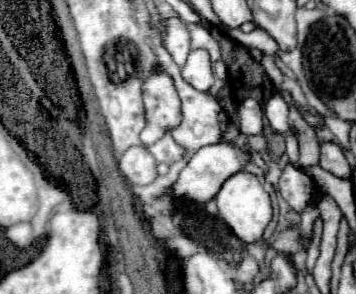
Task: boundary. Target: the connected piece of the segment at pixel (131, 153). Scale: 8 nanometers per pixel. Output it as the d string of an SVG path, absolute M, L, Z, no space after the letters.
M143 147L127 149L119 159L119 169L129 185L147 185L157 177L155 161Z

